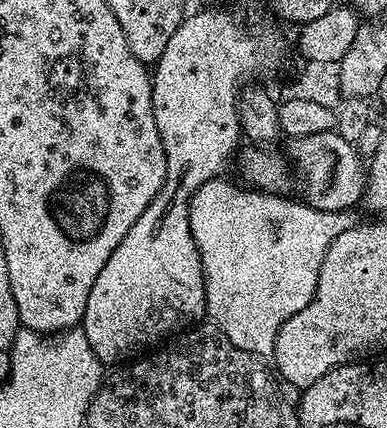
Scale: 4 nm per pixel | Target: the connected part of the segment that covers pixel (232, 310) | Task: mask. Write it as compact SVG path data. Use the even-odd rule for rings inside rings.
M223 177L211 178L206 184L202 184L198 189L196 189L195 194L192 195L191 202L188 203L188 219L190 220L190 228L192 229L192 235L194 236L194 240L196 241L196 247L198 248L198 252L200 253L200 263L202 264L202 268L204 269L204 295L206 296L206 300L208 301L208 305L206 307L206 314L209 319L215 325L220 327L222 333L224 333L225 338L230 339L234 345L238 348L242 348L246 352L250 352L251 354L259 356L261 359L268 360L271 359L272 353L274 352L274 340L276 339L276 333L280 331L282 328L282 324L286 324L286 320L290 320L290 316L294 316L298 312L302 312L302 308L306 308L306 304L310 304L310 300L316 294L316 284L318 280L318 272L320 271L322 260L330 244L332 243L333 238L337 238L342 234L342 232L346 232L350 228L354 228L358 225L358 218L355 218L352 215L353 211L351 209L346 210L319 210L318 208L314 208L313 206L309 206L307 202L303 200L297 200L295 202L292 198L284 198L288 196L281 196L276 192L261 192L256 188L247 188L248 190L239 190L236 186L231 186L230 183L224 182L225 179Z

